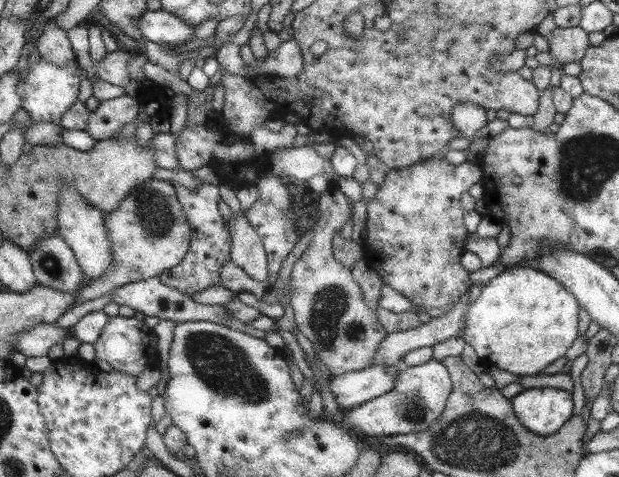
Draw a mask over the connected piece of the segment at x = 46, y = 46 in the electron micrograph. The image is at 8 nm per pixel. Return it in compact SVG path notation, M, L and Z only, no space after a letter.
M49 20L37 41L36 48L40 57L58 66L69 66L77 60L68 31L61 28L55 21Z

